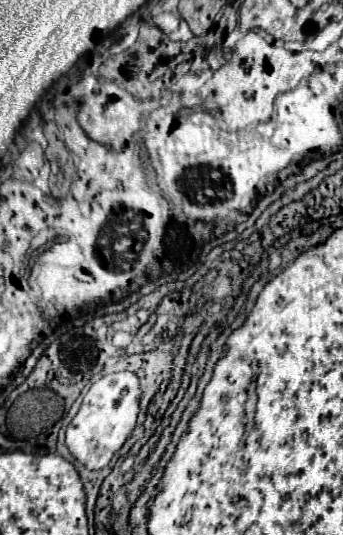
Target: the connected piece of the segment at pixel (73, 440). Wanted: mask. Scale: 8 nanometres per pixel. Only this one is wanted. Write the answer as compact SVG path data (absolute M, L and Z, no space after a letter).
M130 371L104 375L86 393L80 411L66 429L66 445L70 453L88 469L104 469L120 451L136 427L140 413L140 381Z

